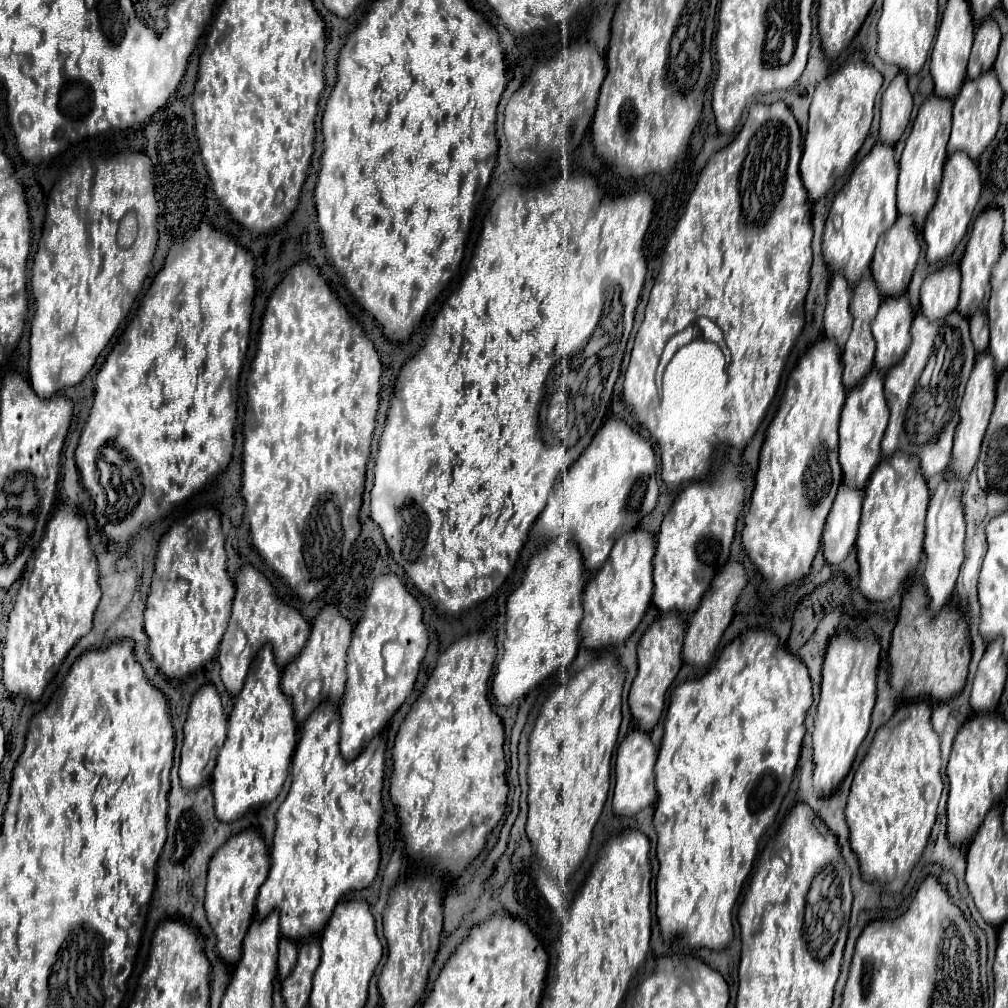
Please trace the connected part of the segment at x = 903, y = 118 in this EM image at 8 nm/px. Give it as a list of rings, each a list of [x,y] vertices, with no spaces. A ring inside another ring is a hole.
[[[899,71],[881,97],[881,129],[879,129],[881,143],[895,145],[899,141],[909,123],[911,107],[913,97],[907,89],[907,75],[905,71]]]

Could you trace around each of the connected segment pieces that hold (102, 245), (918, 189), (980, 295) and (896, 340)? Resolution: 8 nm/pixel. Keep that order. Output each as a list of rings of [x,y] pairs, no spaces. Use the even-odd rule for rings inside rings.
[[[85,153],[81,157],[75,159],[75,163],[63,173],[63,177],[57,181],[57,185],[51,189],[49,193],[49,201],[47,201],[47,213],[45,213],[45,223],[43,223],[43,235],[39,241],[39,249],[37,255],[33,259],[33,269],[31,269],[31,297],[33,297],[33,319],[31,319],[31,335],[29,335],[29,345],[31,345],[31,357],[29,357],[29,381],[33,391],[41,397],[47,399],[51,395],[55,395],[57,391],[77,385],[95,365],[97,357],[101,355],[101,351],[105,349],[105,345],[109,343],[109,339],[113,337],[113,333],[117,331],[117,327],[121,325],[121,321],[125,319],[125,315],[129,313],[139,289],[143,287],[143,281],[151,269],[151,259],[155,253],[155,245],[157,245],[157,215],[159,215],[159,205],[155,199],[155,181],[153,181],[153,165],[151,159],[145,153],[115,153],[111,157],[103,157],[99,161],[99,165],[93,165],[93,155]],[[127,211],[135,211],[137,213],[137,221],[139,221],[139,235],[135,239],[135,243],[129,249],[121,249],[117,245],[117,227],[119,221],[123,219],[123,215]]]
[[[927,97],[919,113],[913,121],[913,129],[905,141],[905,149],[899,159],[899,185],[897,185],[897,211],[901,215],[911,215],[915,219],[915,227],[923,227],[923,221],[937,199],[937,191],[941,185],[941,173],[947,159],[947,139],[951,131],[951,99]]]
[[[989,207],[983,213],[979,213],[979,217],[973,221],[973,229],[961,259],[961,299],[959,299],[959,307],[957,311],[961,311],[961,315],[969,317],[973,311],[985,311],[985,303],[989,299],[989,277],[991,277],[991,269],[997,263],[1001,251],[1003,251],[1003,239],[1001,239],[1001,231],[1003,231],[1003,215],[997,207]]]
[[[907,295],[883,299],[877,317],[871,323],[871,333],[877,343],[875,351],[877,371],[887,373],[889,367],[901,361],[911,343],[909,335],[911,321],[913,321],[913,309],[907,301]]]

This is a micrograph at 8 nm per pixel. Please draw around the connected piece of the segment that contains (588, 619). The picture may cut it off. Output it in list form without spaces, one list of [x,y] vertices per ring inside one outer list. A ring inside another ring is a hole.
[[[643,529],[629,531],[615,541],[609,559],[583,591],[585,613],[581,637],[587,647],[599,649],[603,645],[623,645],[641,623],[653,593],[653,555],[655,539]]]

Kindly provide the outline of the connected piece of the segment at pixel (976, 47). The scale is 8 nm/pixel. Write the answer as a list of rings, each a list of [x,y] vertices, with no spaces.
[[[993,19],[981,21],[975,31],[975,41],[973,41],[973,49],[967,65],[967,79],[977,79],[977,75],[993,67],[999,43],[1001,43],[999,25]]]

